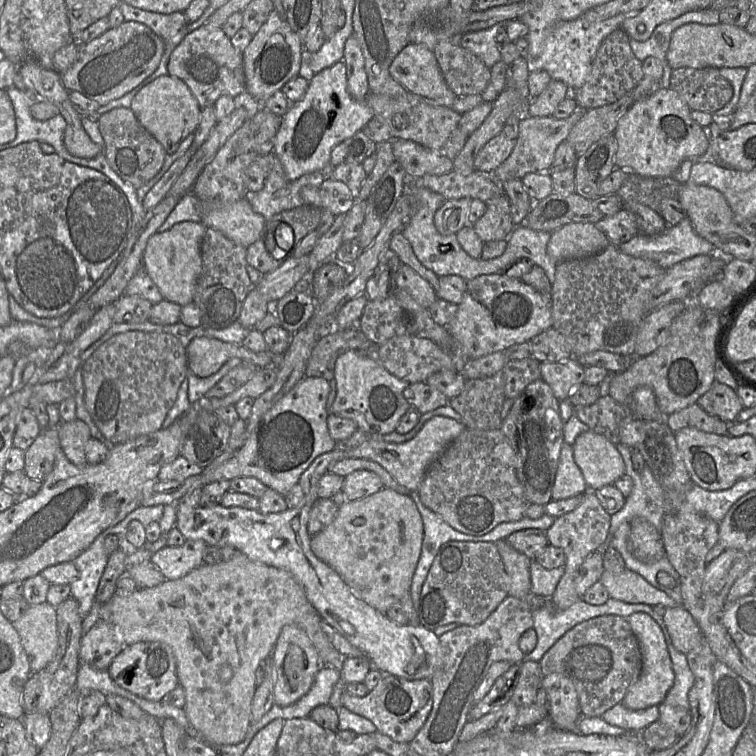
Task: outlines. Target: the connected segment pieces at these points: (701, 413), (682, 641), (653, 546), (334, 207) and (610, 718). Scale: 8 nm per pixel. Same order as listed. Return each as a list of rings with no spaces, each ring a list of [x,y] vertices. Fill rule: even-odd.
[[[697,403],[668,415],[667,425],[675,433],[692,427],[706,433],[728,435],[729,424],[705,412]]]
[[[682,606],[666,609],[662,619],[671,642],[678,651],[687,654],[701,642],[702,634],[699,626]]]
[[[635,517],[630,522],[628,548],[636,559],[644,563],[658,561],[666,555],[661,533],[642,517]]]
[[[326,178],[319,188],[322,209],[329,210],[334,216],[347,214],[356,201],[356,189],[341,181]]]
[[[619,703],[607,710],[602,718],[610,725],[622,728],[627,732],[641,732],[653,722],[659,720],[659,715],[659,706],[630,710]]]

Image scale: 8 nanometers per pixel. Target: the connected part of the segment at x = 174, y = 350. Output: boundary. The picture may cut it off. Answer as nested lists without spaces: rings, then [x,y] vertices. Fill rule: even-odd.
[[[128,331],[97,348],[83,368],[84,402],[106,443],[121,444],[162,429],[187,371],[186,348],[169,333]]]

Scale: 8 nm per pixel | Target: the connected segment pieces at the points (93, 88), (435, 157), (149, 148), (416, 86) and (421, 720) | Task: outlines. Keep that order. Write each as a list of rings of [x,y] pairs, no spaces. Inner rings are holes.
[[[124,21],[118,27],[109,28],[99,37],[78,44],[77,60],[63,73],[60,73],[62,84],[68,91],[77,91],[91,100],[105,105],[132,91],[158,68],[165,50],[163,39],[145,24]]]
[[[406,139],[393,140],[393,154],[407,178],[424,175],[443,175],[454,169],[453,160],[419,143]]]
[[[116,107],[101,114],[97,123],[105,142],[104,153],[108,164],[124,181],[138,189],[160,172],[167,152],[141,125],[130,108]]]
[[[408,43],[393,59],[389,71],[413,94],[430,99],[446,97],[449,87],[433,51],[423,44]]]
[[[383,673],[376,687],[364,697],[342,693],[341,705],[371,721],[377,731],[400,743],[410,743],[423,727],[432,709],[432,687],[428,679],[407,680]]]

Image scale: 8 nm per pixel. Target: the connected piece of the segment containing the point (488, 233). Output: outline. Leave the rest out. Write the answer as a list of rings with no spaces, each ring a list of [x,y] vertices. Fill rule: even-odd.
[[[503,193],[489,199],[486,205],[486,212],[472,228],[484,243],[508,239],[515,228],[508,196]]]

